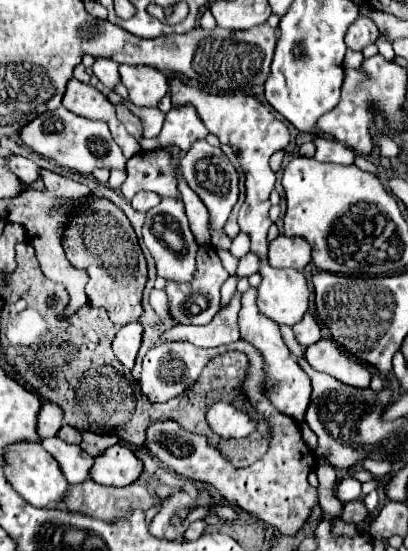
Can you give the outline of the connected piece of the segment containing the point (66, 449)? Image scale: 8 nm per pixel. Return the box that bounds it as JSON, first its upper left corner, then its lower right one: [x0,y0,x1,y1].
[39,436,93,484]

